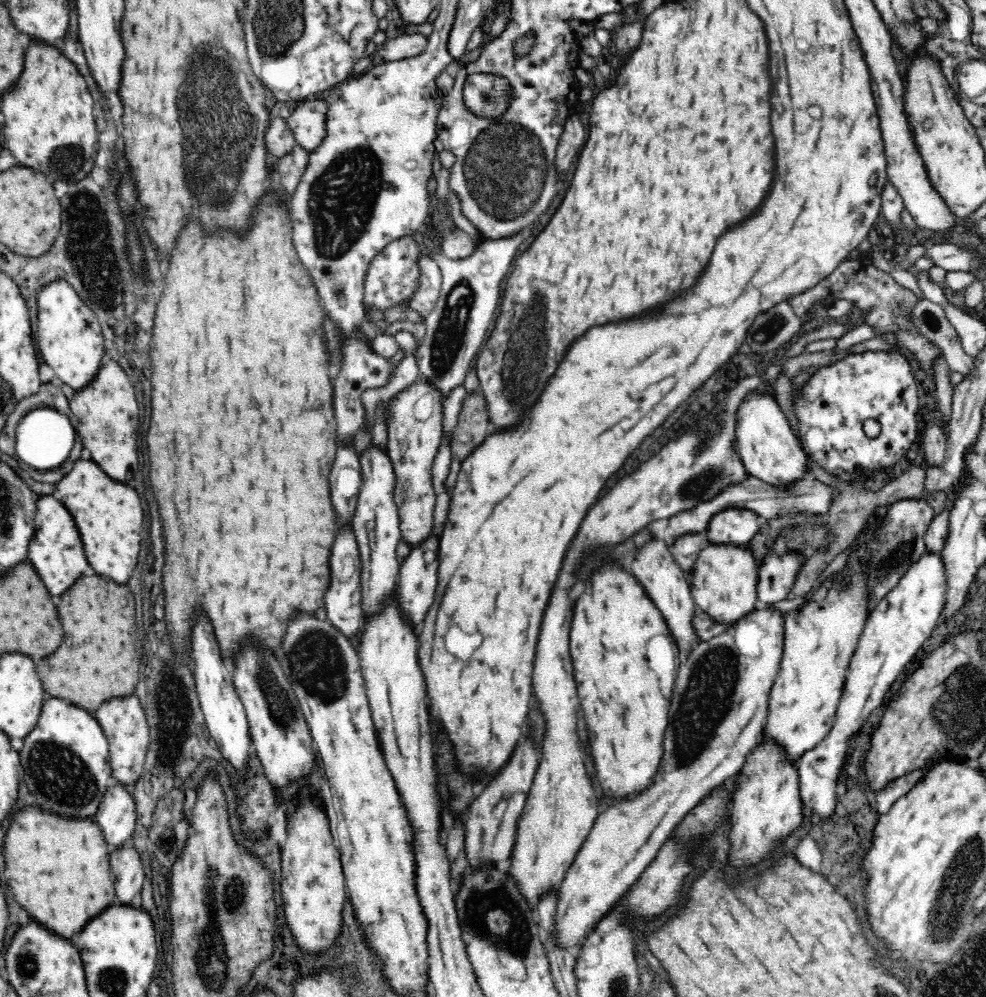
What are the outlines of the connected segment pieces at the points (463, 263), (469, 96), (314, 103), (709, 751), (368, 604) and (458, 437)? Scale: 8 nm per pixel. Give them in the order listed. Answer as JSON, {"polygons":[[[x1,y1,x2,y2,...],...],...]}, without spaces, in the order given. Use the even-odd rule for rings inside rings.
{"polygons":[[[517,231,496,240,483,240,468,257,452,260,435,253,431,256,442,271,442,290,434,310,425,319,426,333,422,346,415,353,421,378,440,389,442,400,449,390,463,384,465,374,471,369,486,332,494,320,500,302,500,284,510,272,518,246,524,242,524,232]],[[471,74,463,85,466,108,480,118,500,118,510,106,510,94,510,82,494,74]],[[321,98,304,100,287,118,294,138,306,151,313,151,326,138,326,111,328,105]],[[760,605,754,611,737,620,736,623,733,623,732,628,728,628,726,632,716,635,706,642,700,642,681,660,680,670,678,670,678,676,676,676,676,684,674,684,674,694,672,694,672,706,670,706,672,712,670,712,670,720,668,720,668,730,666,730,666,736,664,736,664,758,662,758,662,764,658,766,654,782,640,796,637,795,632,800,626,800,626,802,620,801,620,804,616,804,616,806,612,805,612,808,608,808,606,812,598,815,592,831,588,834,580,850,578,850,574,862,566,870,564,880,562,880,562,884,560,884,560,888,558,888,558,893,556,894,558,895,558,909,556,916,554,916,554,927,556,927,556,945,558,947,567,949,570,946,578,944,580,940,583,941,584,935,588,934,595,927,594,922,606,916,618,902,620,896,624,895,630,886,634,885,634,882,640,878,640,874,654,860,654,856,658,854,658,850,660,850,662,844,667,842,668,836,674,834,674,830,676,830,676,826,682,821,682,818,692,808,696,807,711,791,714,791,715,788,724,784,726,780,741,772,749,752,760,742,763,726,766,724,769,704,768,696,770,696,772,684,774,684,774,680,780,670,780,662,782,654,784,654,784,636,785,615,777,609,772,609,772,605]],[[370,443,359,457,363,483,350,525,356,535,356,545,358,545,361,559,360,597,362,597,362,611,364,611,365,620,366,617,378,612,378,609,385,605,389,594,393,593,397,586,400,565,396,556,396,547,402,539,402,535,393,495,396,475,387,449,376,447]],[[482,391,467,393,458,424,451,434,452,458,461,462,491,433,488,407]]]}

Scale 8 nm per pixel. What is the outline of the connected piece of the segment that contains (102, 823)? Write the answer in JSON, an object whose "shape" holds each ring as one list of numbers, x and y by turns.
{"shape":[[118,783,108,787,96,812,96,824,102,828,108,846,122,846,136,826,136,803,128,786]]}

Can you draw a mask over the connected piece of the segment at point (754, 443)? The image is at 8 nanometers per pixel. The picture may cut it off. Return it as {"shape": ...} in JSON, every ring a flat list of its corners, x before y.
{"shape":[[750,384,748,387,746,387,746,394,745,397,742,399,742,402,740,403,740,406,737,408,736,414,735,414,735,442,737,447,737,452,740,455,742,464,746,467,746,471,748,471,749,475,755,476,756,478,759,478,760,480,772,484,774,487,785,487,787,484,796,482,797,480,800,480,807,476,806,472,808,472,808,466,809,466,809,459,808,455,801,449,800,443,798,442,798,439,796,438,796,434,792,431,792,428,790,427,790,422,788,422,788,418,784,415,784,412,782,412,782,408,778,405,778,402,776,401,776,398,774,397,773,393,762,393,762,391,754,391,755,385,753,384,753,389,750,387]]}

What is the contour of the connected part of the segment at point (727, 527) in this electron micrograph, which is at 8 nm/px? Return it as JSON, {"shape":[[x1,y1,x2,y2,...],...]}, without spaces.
{"shape":[[728,508,717,512,710,520,705,539,711,544,748,546,759,531,758,515,745,508]]}

